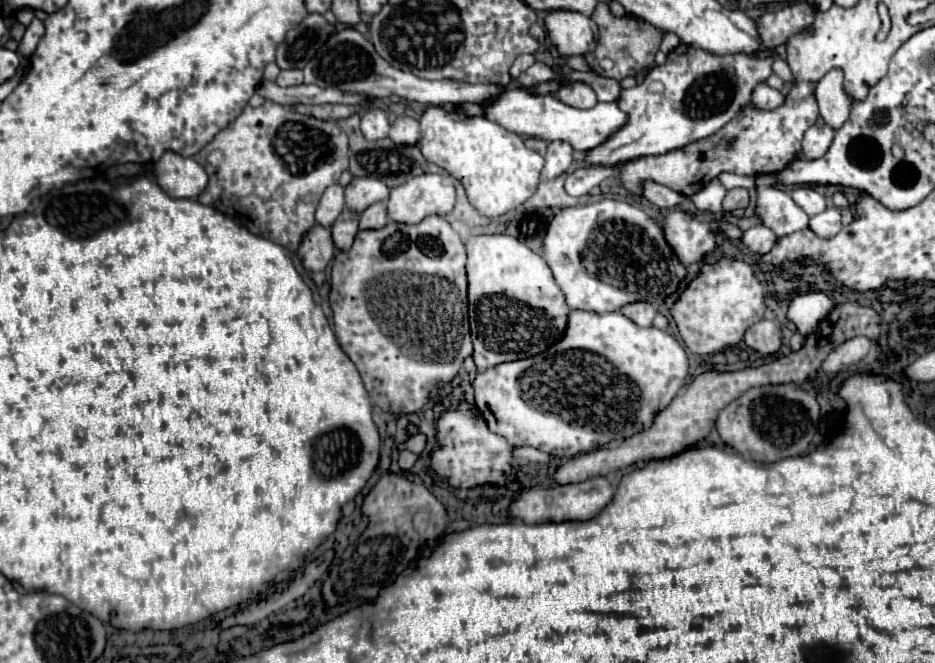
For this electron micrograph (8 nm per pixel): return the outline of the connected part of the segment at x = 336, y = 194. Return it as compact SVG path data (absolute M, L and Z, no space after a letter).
M340 185L328 187L316 207L316 223L320 223L322 227L332 227L342 209L344 209L344 189Z

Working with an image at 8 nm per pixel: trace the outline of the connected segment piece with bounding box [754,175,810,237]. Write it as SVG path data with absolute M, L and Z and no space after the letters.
M770 175L756 177L756 215L776 233L776 237L784 237L794 231L802 231L808 227L810 217L792 203L790 190L780 189Z

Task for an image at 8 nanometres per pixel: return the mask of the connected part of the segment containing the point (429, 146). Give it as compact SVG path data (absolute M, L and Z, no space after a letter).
M432 107L422 115L420 129L422 139L418 145L426 161L456 177L464 185L468 201L480 215L500 217L536 193L544 159L536 151L526 149L524 139L502 125L486 117L460 119L454 111Z

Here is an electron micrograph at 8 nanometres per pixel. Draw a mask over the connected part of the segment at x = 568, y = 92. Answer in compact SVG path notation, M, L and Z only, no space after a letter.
M584 83L566 85L566 87L562 87L562 89L556 93L556 97L558 97L562 103L566 103L566 105L570 105L570 107L578 107L578 109L588 109L588 107L594 107L594 105L598 103L596 93L594 93L588 85L584 85Z

